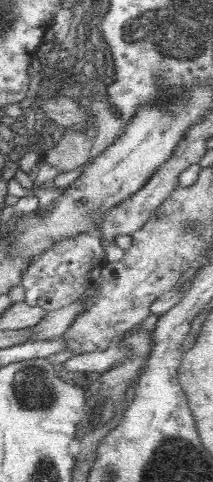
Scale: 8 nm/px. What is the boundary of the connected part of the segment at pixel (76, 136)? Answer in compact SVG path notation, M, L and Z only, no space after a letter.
M68 128L62 130L61 141L48 152L45 152L43 161L53 165L59 174L73 171L87 162L94 141L87 137L84 129Z

